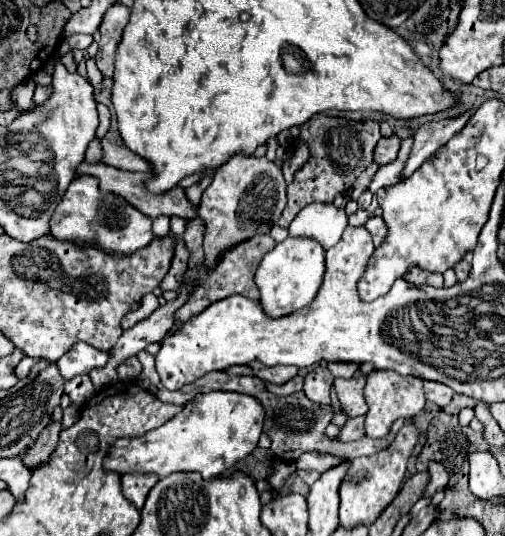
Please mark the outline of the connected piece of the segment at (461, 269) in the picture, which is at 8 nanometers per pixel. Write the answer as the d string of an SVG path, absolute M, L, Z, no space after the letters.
M467 253L467 255L463 257L463 261L459 261L453 269L455 269L457 281L459 281L459 283L461 283L461 281L465 281L465 279L469 277L469 271L471 271L471 253Z

